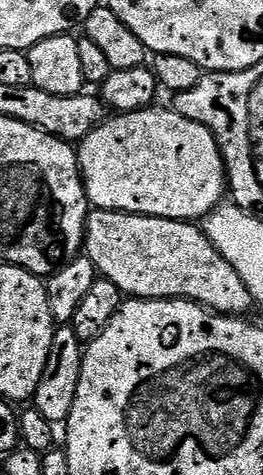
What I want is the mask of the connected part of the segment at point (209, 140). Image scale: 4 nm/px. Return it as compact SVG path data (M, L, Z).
M157 106L114 114L81 140L76 148L77 165L85 182L86 200L99 210L149 215L151 218L204 220L224 200L221 198L227 195L225 161L221 158L221 151L206 127L183 117L168 106Z

